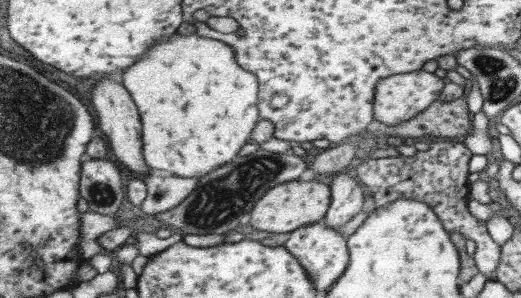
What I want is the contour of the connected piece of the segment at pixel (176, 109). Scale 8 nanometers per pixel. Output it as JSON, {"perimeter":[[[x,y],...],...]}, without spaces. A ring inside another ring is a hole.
{"perimeter":[[[182,33],[162,37],[147,49],[138,63],[121,72],[121,83],[137,108],[142,125],[143,163],[151,172],[193,177],[209,173],[231,162],[247,143],[259,120],[256,101],[258,83],[255,75],[236,64],[232,47],[222,41]]]}

